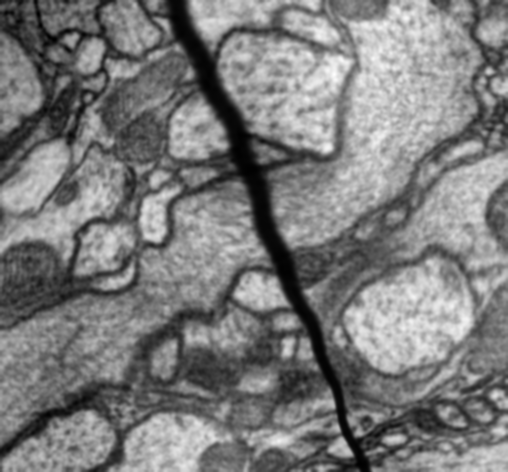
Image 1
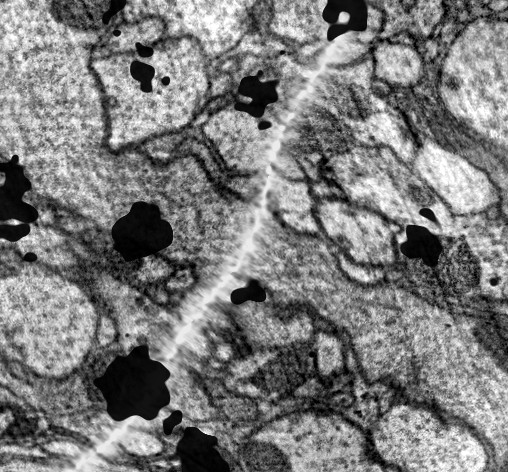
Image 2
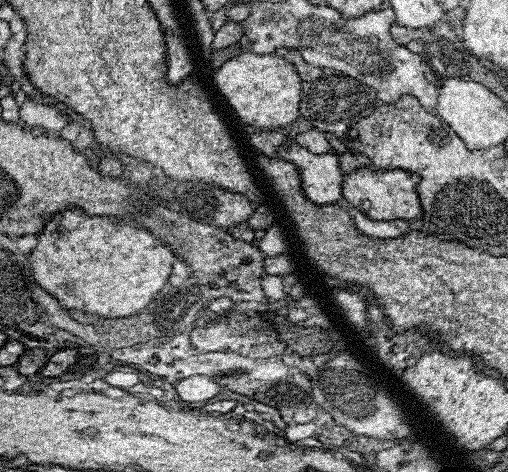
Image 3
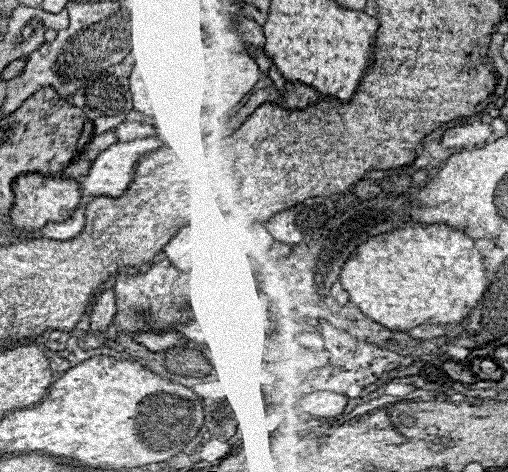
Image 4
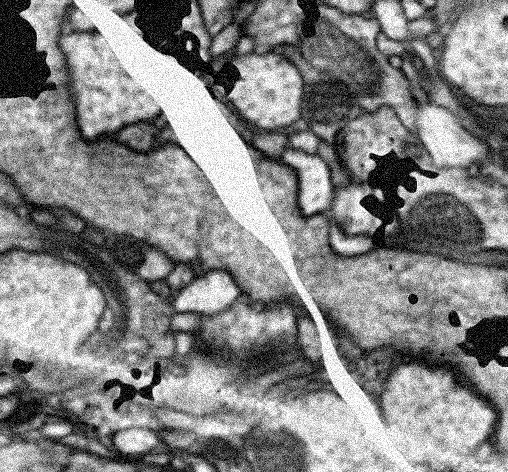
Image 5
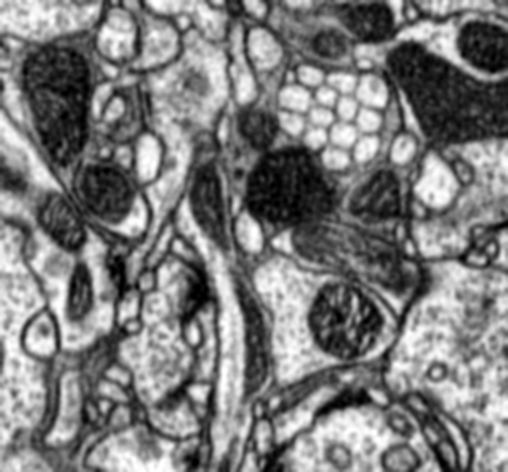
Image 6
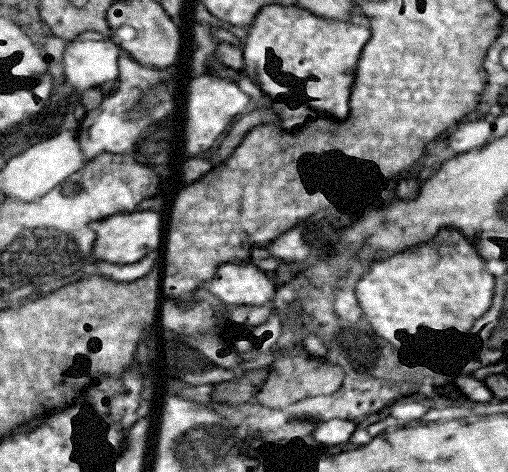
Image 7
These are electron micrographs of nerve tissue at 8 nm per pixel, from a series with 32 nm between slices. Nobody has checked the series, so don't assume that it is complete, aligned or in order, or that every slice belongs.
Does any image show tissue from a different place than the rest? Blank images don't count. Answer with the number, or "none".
6

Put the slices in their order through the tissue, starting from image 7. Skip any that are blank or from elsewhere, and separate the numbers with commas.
7, 2, 3, 1, 5, 4

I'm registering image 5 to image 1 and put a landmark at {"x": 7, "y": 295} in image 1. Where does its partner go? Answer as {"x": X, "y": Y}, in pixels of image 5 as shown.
{"x": 459, "y": 235}

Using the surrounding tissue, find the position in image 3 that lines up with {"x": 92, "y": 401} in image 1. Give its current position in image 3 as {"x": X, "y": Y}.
{"x": 425, "y": 346}

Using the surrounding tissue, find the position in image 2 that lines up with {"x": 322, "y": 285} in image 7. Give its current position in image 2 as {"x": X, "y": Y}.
{"x": 126, "y": 308}

